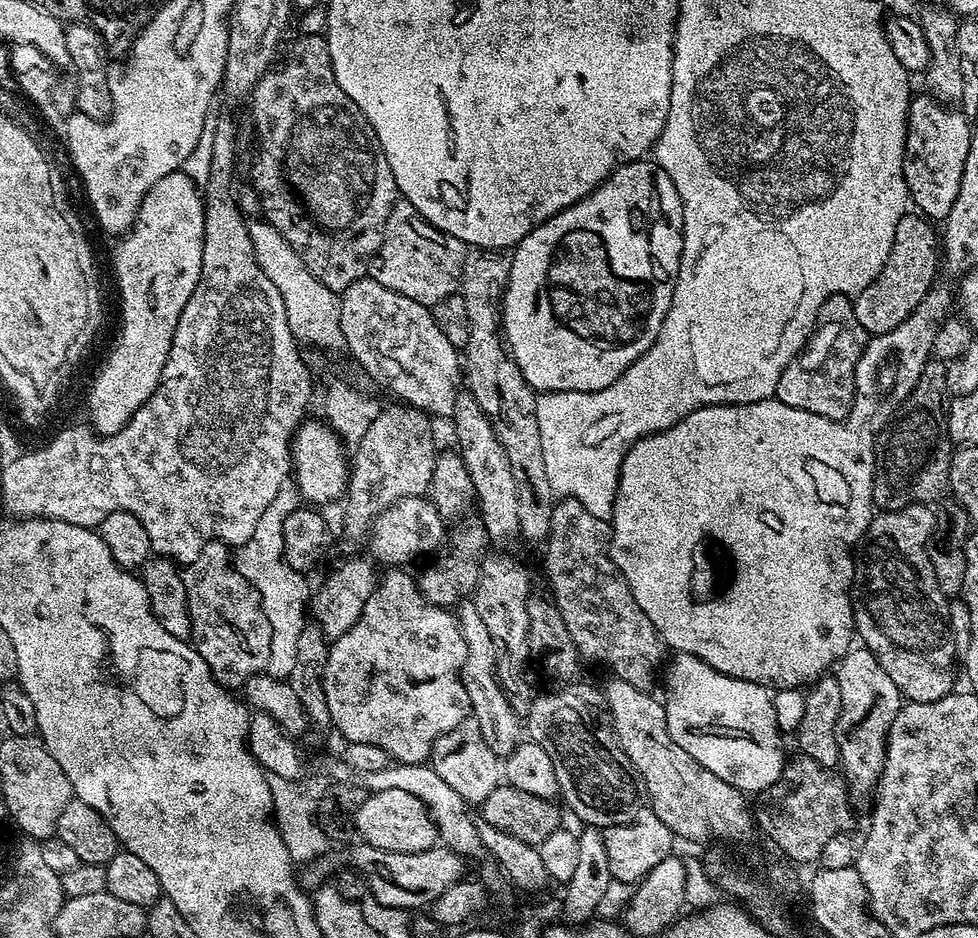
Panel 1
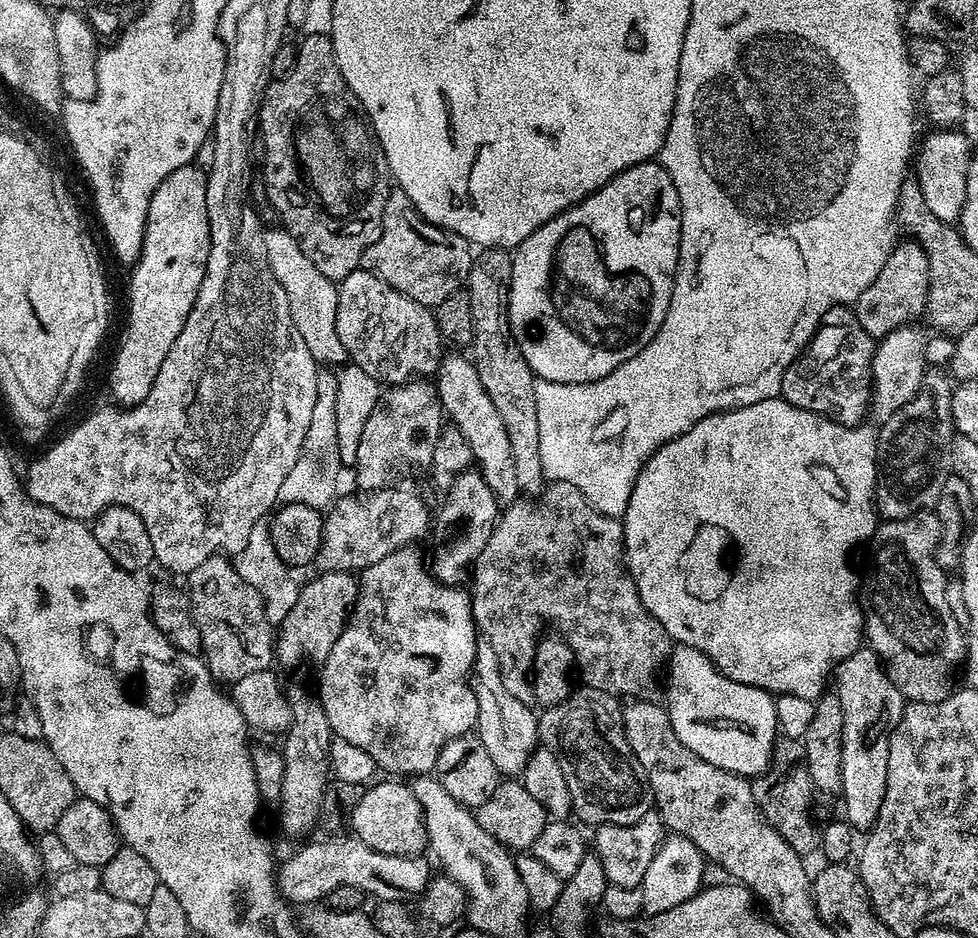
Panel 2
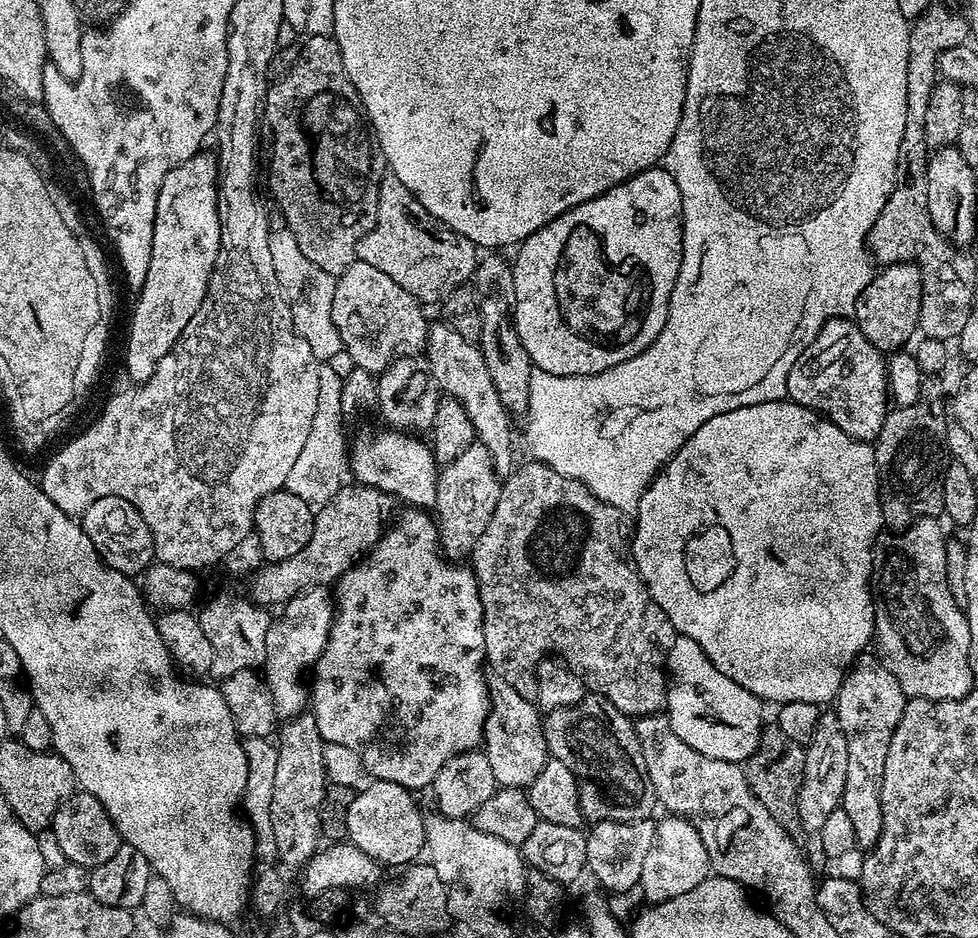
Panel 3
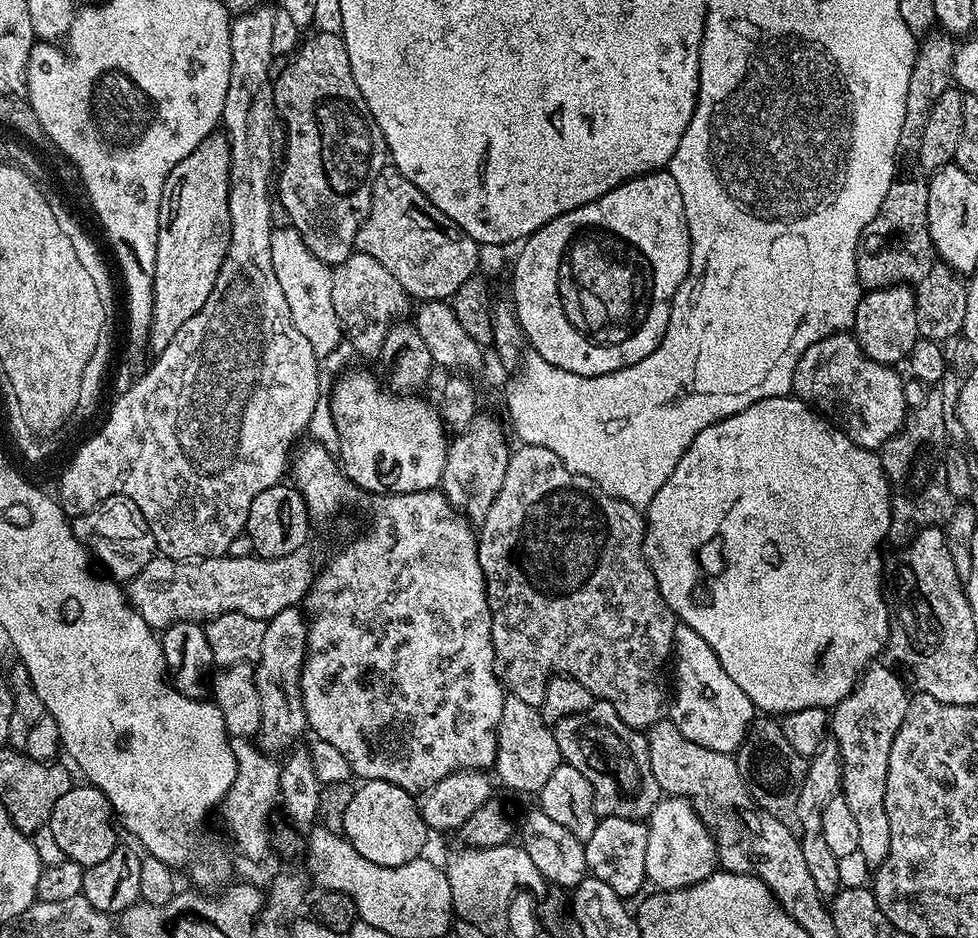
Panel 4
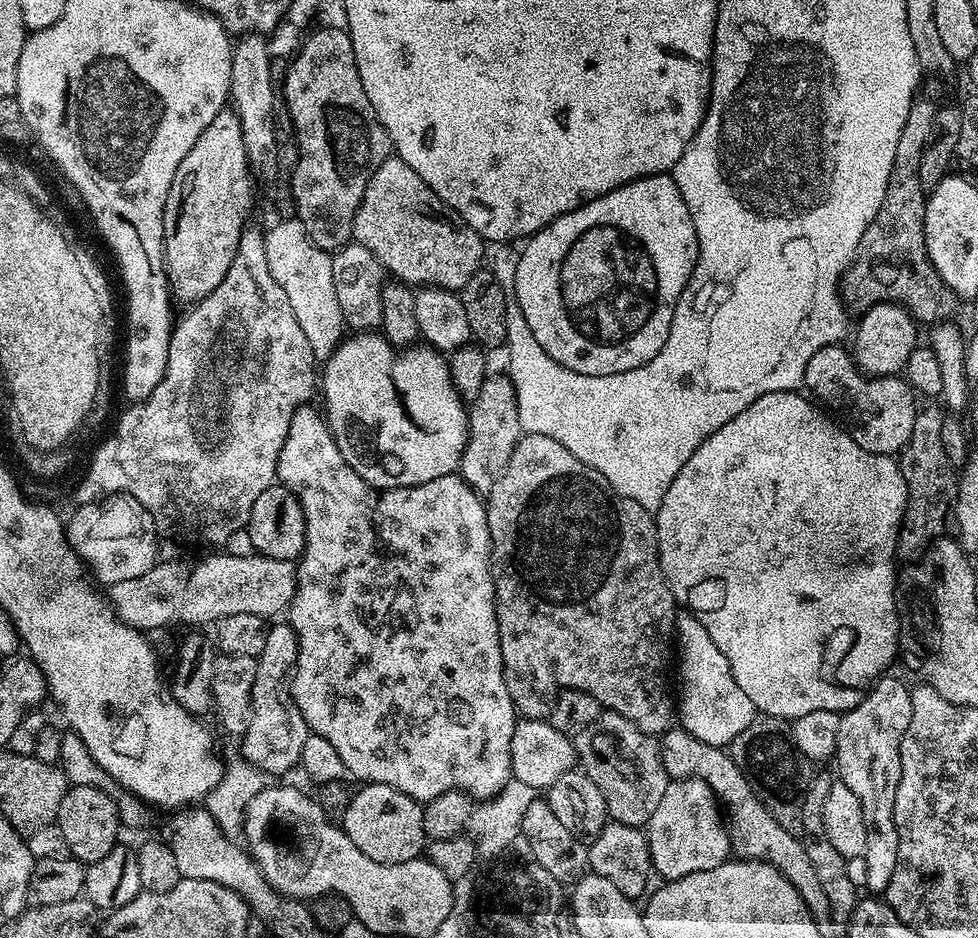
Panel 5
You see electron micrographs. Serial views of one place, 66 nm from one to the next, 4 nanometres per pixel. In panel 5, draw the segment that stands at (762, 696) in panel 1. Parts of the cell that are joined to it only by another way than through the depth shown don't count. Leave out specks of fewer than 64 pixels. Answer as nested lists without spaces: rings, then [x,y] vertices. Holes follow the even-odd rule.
[[[687,610],[681,611],[676,617],[675,635],[678,637],[680,676],[684,679],[684,697],[681,700],[679,697],[678,700],[679,723],[691,736],[710,746],[724,748],[731,745],[732,740],[738,738],[738,734],[742,734],[742,730],[746,730],[746,726],[750,726],[750,722],[757,716],[756,708],[750,702],[750,698],[746,698],[746,690],[742,690],[742,686],[738,686],[734,674],[730,670],[730,662],[726,658],[726,654],[722,654],[722,650],[718,650],[718,646],[714,646],[714,638],[710,638],[710,634],[706,634],[706,628],[702,626],[702,622],[698,622],[696,616]]]

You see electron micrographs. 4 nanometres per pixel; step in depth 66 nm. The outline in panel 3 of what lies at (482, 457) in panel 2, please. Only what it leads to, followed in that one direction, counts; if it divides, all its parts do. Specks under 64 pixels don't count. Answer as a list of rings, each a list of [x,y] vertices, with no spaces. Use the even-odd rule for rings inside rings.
[[[443,321],[429,325],[428,342],[424,347],[424,358],[428,369],[441,391],[462,404],[476,432],[479,443],[488,448],[493,458],[493,466],[500,478],[507,478],[514,471],[512,464],[512,428],[511,413],[503,406],[502,398],[494,387],[486,367],[485,356],[477,343],[464,339],[457,331]]]

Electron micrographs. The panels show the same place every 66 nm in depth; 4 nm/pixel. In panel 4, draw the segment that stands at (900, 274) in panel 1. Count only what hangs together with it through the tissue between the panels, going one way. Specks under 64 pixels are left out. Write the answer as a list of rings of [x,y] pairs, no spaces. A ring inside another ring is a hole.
[[[907,283],[865,291],[856,307],[856,341],[874,362],[896,366],[907,361],[916,340],[921,339],[916,317],[916,293]]]

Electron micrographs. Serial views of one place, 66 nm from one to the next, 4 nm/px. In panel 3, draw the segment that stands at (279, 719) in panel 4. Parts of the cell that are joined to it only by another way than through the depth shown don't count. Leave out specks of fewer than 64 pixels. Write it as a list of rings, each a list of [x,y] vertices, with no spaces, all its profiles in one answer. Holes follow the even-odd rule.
[[[324,586],[308,588],[290,598],[279,612],[280,617],[276,616],[266,631],[266,656],[262,675],[264,685],[270,690],[277,717],[287,722],[293,716],[301,715],[309,707],[310,688],[305,680],[315,669],[328,641],[334,615],[334,596]]]

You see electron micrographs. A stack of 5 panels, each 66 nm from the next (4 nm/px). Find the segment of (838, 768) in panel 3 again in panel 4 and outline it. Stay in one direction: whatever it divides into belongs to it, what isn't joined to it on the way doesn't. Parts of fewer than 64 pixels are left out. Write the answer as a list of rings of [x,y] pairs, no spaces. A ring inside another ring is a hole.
[[[825,738],[817,752],[808,760],[806,778],[802,782],[798,810],[796,811],[800,823],[799,831],[802,833],[799,837],[802,858],[806,858],[806,867],[810,870],[810,878],[814,878],[814,886],[818,886],[818,894],[821,898],[835,896],[842,887],[842,881],[840,881],[841,861],[834,854],[830,854],[830,846],[826,846],[826,838],[822,838],[822,810],[828,799],[841,791],[843,782],[842,762],[838,746],[835,740]]]

